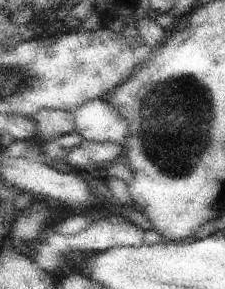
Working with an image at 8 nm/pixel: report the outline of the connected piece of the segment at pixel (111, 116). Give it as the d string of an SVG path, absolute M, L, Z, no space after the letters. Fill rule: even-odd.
M95 98L74 111L76 132L83 140L115 142L126 145L130 136L130 121L103 98Z

